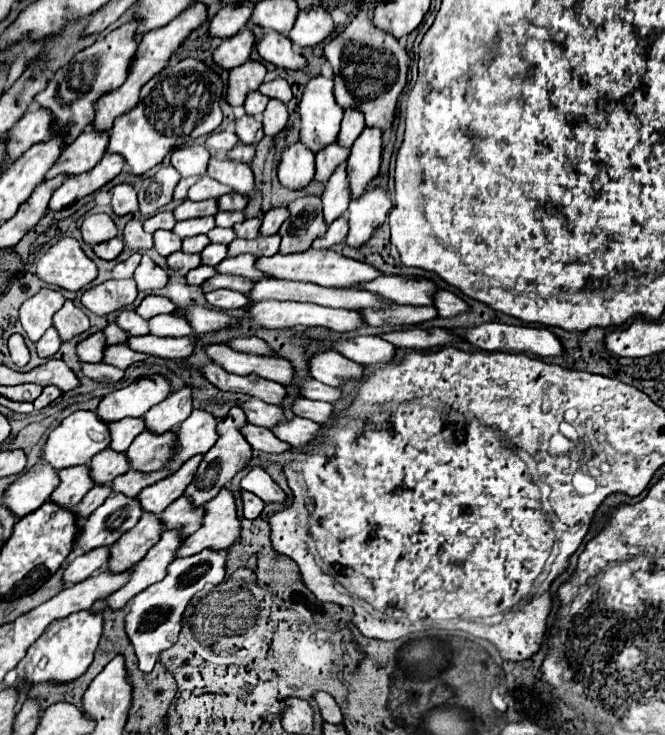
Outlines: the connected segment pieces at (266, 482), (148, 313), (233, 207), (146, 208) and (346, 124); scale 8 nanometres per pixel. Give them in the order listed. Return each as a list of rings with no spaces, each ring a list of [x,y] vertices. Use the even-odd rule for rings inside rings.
[[[262,467],[250,469],[248,475],[240,481],[240,487],[258,495],[264,503],[284,503],[286,501],[284,491],[270,479],[270,475]]]
[[[148,295],[148,297],[144,297],[144,301],[136,309],[136,313],[144,319],[150,319],[150,317],[156,317],[162,313],[172,313],[174,309],[176,309],[176,305],[170,299],[162,297],[162,295]]]
[[[228,193],[228,195],[224,195],[224,197],[220,197],[218,199],[218,203],[220,203],[220,209],[224,209],[224,211],[244,211],[244,207],[248,205],[248,197],[244,197],[244,195],[240,195],[240,193]]]
[[[160,167],[152,177],[142,181],[142,187],[138,191],[140,201],[140,213],[142,215],[154,215],[160,211],[166,203],[172,201],[174,187],[180,181],[180,173],[174,167]]]
[[[346,109],[344,111],[344,119],[342,119],[342,129],[338,133],[338,143],[342,147],[350,149],[364,127],[366,127],[364,115],[358,109]]]

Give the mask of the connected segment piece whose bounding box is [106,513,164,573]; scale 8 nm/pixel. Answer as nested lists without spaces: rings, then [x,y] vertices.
[[[144,513],[136,527],[126,531],[114,545],[110,545],[106,571],[122,573],[134,567],[136,561],[140,561],[140,557],[144,557],[144,553],[148,553],[148,549],[156,545],[156,541],[160,541],[162,529],[164,525],[160,525],[158,515]]]

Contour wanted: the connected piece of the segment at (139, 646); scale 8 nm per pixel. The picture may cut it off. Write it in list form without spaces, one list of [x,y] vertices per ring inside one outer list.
[[[204,549],[202,553],[192,557],[174,559],[168,565],[168,573],[160,583],[150,585],[130,601],[128,613],[124,617],[124,629],[134,647],[138,667],[142,673],[150,673],[158,655],[176,643],[186,605],[198,591],[204,589],[204,585],[208,583],[218,585],[224,579],[226,573],[224,565],[226,565],[226,551],[210,551],[210,549]]]

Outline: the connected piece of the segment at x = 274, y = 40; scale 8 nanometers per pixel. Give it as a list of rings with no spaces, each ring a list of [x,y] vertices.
[[[266,31],[264,37],[256,41],[254,49],[258,51],[262,61],[268,61],[276,67],[304,69],[304,65],[306,65],[306,59],[292,47],[290,39],[276,31]]]

